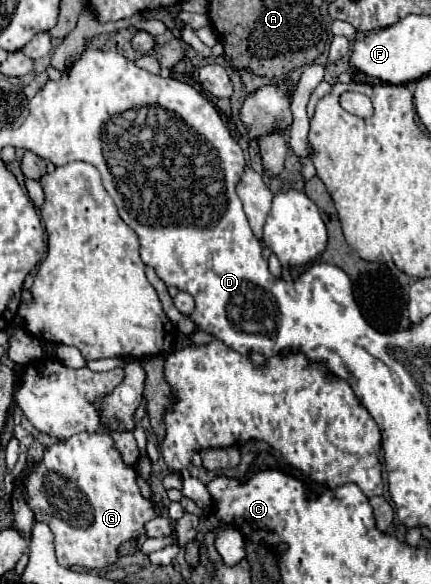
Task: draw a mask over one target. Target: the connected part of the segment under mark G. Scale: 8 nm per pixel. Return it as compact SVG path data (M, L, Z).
M74 434L58 444L46 446L42 460L36 464L32 474L28 474L24 488L28 490L26 502L34 512L34 518L46 522L54 534L54 550L58 564L64 568L80 566L80 568L106 568L118 562L118 548L126 540L142 536L146 530L146 522L160 514L160 508L140 494L136 484L136 468L126 466L122 456L118 454L114 440L108 434Z

